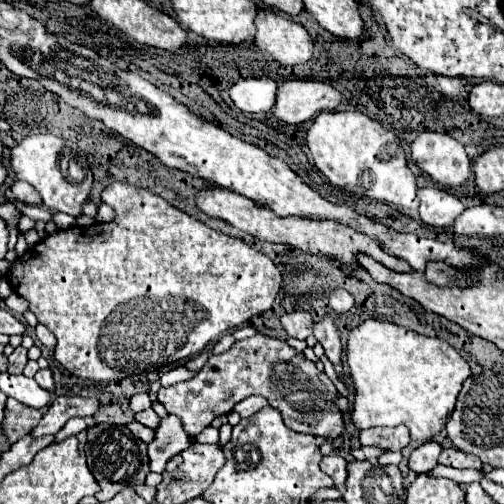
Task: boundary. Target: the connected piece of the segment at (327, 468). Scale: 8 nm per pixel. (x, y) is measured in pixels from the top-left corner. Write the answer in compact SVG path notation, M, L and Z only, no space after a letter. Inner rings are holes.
M324 456L320 462L320 468L336 482L336 488L342 490L344 482L346 482L346 460L342 456Z

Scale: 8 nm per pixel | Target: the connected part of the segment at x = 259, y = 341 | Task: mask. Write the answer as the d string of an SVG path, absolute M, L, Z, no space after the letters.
M264 334L236 340L230 350L210 356L206 366L192 380L160 388L158 400L170 414L182 418L190 436L196 436L210 426L216 416L232 412L240 400L252 394L264 396L270 406L278 408L284 424L294 432L306 432L330 440L344 434L344 418L336 406L338 392L326 372L320 372L312 360L290 348L284 340Z

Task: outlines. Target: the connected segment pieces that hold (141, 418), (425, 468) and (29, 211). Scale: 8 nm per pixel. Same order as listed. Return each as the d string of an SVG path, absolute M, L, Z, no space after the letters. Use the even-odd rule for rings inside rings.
M150 408L150 410L146 410L146 412L138 412L134 418L136 418L140 424L148 426L148 428L158 426L158 414L156 414L152 408Z
M434 440L424 442L422 446L418 446L412 456L410 456L410 470L416 474L424 474L430 472L436 464L438 464L438 456L442 452L442 446L436 444Z
M20 202L20 210L22 210L22 214L26 214L26 216L30 216L34 220L44 220L44 222L52 220L52 212L46 210L44 206L26 206L26 204Z

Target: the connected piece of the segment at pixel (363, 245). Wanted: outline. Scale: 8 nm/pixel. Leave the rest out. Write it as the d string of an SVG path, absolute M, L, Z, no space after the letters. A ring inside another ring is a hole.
M210 186L206 190L200 190L196 194L196 206L208 214L208 216L214 216L214 218L220 218L228 224L232 224L234 228L246 232L246 234L252 234L260 240L266 240L266 242L276 242L276 244L288 244L292 248L300 248L308 254L316 254L316 256L326 256L326 258L336 258L344 264L350 264L350 266L356 266L356 256L358 252L362 254L370 254L374 256L378 262L382 262L386 268L390 270L398 270L398 272L410 272L410 266L406 262L402 262L400 258L394 258L386 252L382 252L382 248L372 240L368 238L366 234L358 232L358 230L350 230L350 226L344 226L344 224L338 224L338 222L332 222L332 220L310 220L310 218L298 218L298 216L276 216L272 210L260 206L260 204L254 204L252 200L240 196L240 194L234 194L226 188L220 188L220 186Z

